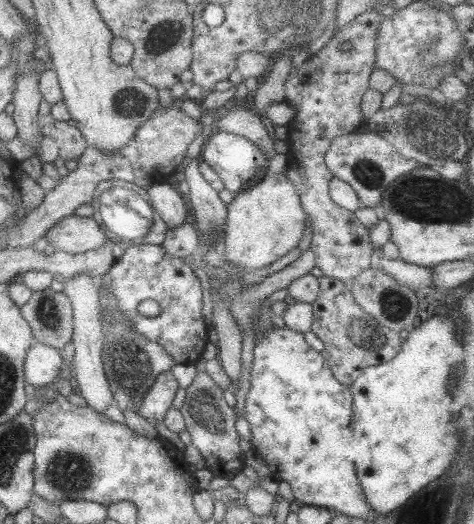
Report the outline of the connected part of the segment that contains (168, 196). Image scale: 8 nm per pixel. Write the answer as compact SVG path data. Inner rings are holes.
M166 182L154 183L147 187L150 203L169 229L182 226L189 221L184 199L180 192Z

